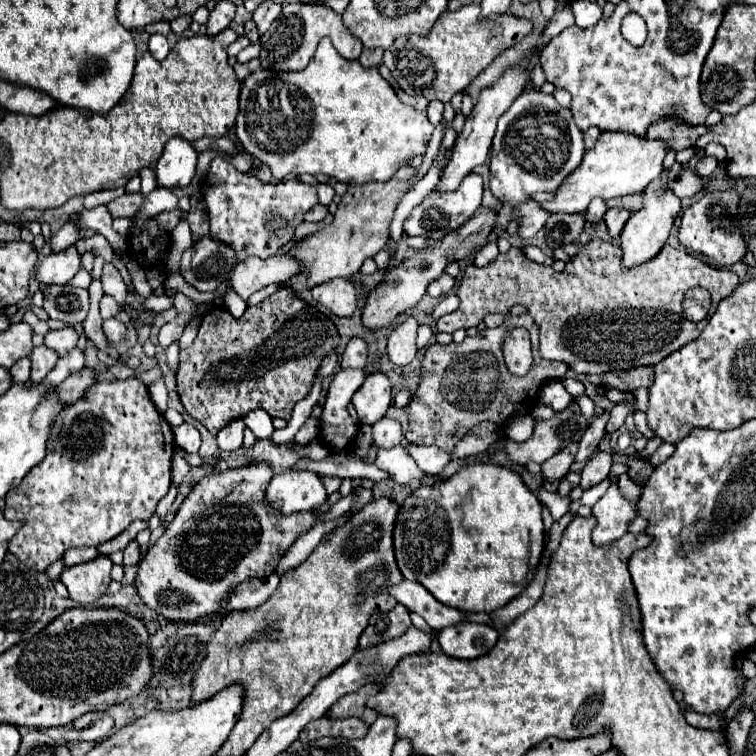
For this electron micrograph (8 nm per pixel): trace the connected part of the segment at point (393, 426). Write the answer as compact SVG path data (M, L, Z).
M379 419L375 425L373 425L373 443L381 449L391 449L395 445L399 445L403 439L403 433L401 433L401 425L395 421L395 419Z

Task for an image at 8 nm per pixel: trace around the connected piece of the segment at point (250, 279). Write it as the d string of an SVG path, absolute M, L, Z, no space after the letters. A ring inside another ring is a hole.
M273 255L271 259L245 259L241 263L237 263L229 275L229 287L241 297L241 299L249 299L255 291L271 285L271 283L279 283L279 281L287 281L293 275L297 275L299 271L299 263L289 259L291 255Z

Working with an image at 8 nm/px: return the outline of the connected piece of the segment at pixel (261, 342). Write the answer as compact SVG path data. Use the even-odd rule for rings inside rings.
M277 291L259 305L247 307L241 319L235 319L225 307L213 307L203 315L195 343L181 351L181 365L177 371L177 391L185 411L205 425L215 437L227 423L261 407L271 417L291 419L297 401L305 399L323 357L337 349L339 333L331 319L323 317L315 307L303 303L293 291Z

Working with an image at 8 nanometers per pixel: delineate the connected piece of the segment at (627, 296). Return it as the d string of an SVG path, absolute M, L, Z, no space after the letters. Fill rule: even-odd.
M591 239L585 243L579 253L567 263L563 273L555 273L551 267L543 267L523 255L521 249L511 247L509 253L497 255L485 267L467 265L461 285L457 289L459 307L457 311L443 315L437 321L437 329L445 333L453 333L457 329L469 329L483 323L489 313L505 313L513 305L523 303L529 309L529 315L539 325L539 353L547 361L563 361L575 373L605 373L611 369L627 369L627 367L643 367L643 365L657 365L661 359L671 355L673 351L681 349L683 345L691 343L703 331L707 319L693 323L681 315L681 301L687 289L691 287L705 287L711 293L713 307L719 305L721 299L729 297L733 289L739 285L739 279L729 269L717 269L709 263L701 261L693 253L685 249L675 249L665 245L659 255L653 259L625 267L621 263L623 249L619 245L605 243L601 239Z

